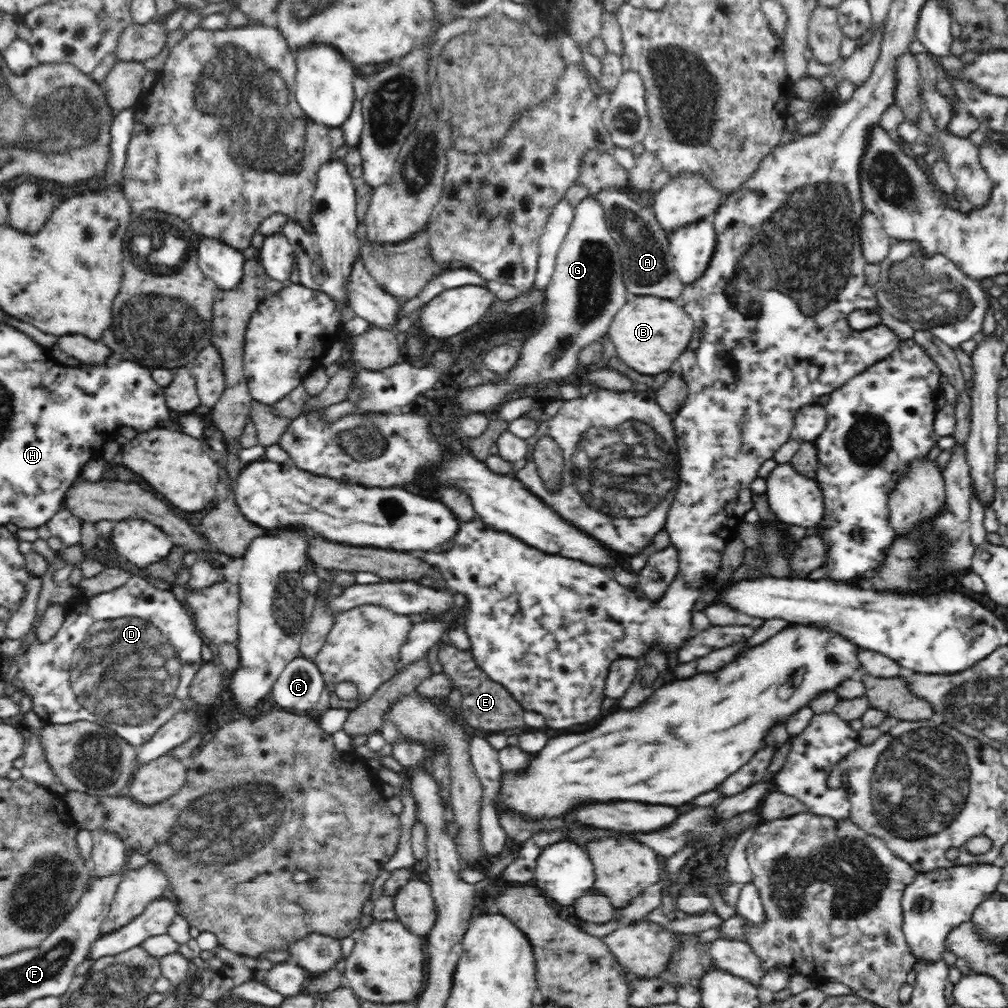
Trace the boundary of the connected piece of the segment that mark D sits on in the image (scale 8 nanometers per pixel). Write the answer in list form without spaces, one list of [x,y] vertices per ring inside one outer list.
[[[132,574],[124,586],[120,586],[111,592],[102,592],[102,594],[98,594],[94,598],[88,598],[88,600],[80,597],[80,595],[75,595],[72,599],[74,602],[71,604],[63,625],[56,636],[45,642],[34,641],[24,656],[19,656],[17,659],[18,673],[14,678],[14,686],[18,686],[20,690],[24,690],[26,694],[32,696],[34,712],[38,712],[38,716],[42,720],[48,720],[48,722],[58,725],[68,725],[78,721],[98,723],[100,726],[108,727],[108,730],[118,733],[118,736],[121,736],[128,744],[138,748],[140,745],[144,745],[144,742],[148,742],[163,724],[166,724],[175,714],[183,710],[184,700],[186,700],[195,674],[206,663],[207,648],[200,634],[196,633],[197,628],[193,617],[176,600],[175,595],[170,590],[154,588],[149,579],[144,579],[138,575]]]

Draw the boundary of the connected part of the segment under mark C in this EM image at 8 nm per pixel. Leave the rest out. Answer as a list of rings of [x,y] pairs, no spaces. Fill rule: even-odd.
[[[305,657],[296,658],[284,668],[284,671],[280,674],[278,680],[276,680],[271,691],[277,708],[291,712],[304,710],[311,714],[314,706],[319,701],[320,694],[324,692],[324,677],[314,660],[310,661]]]

